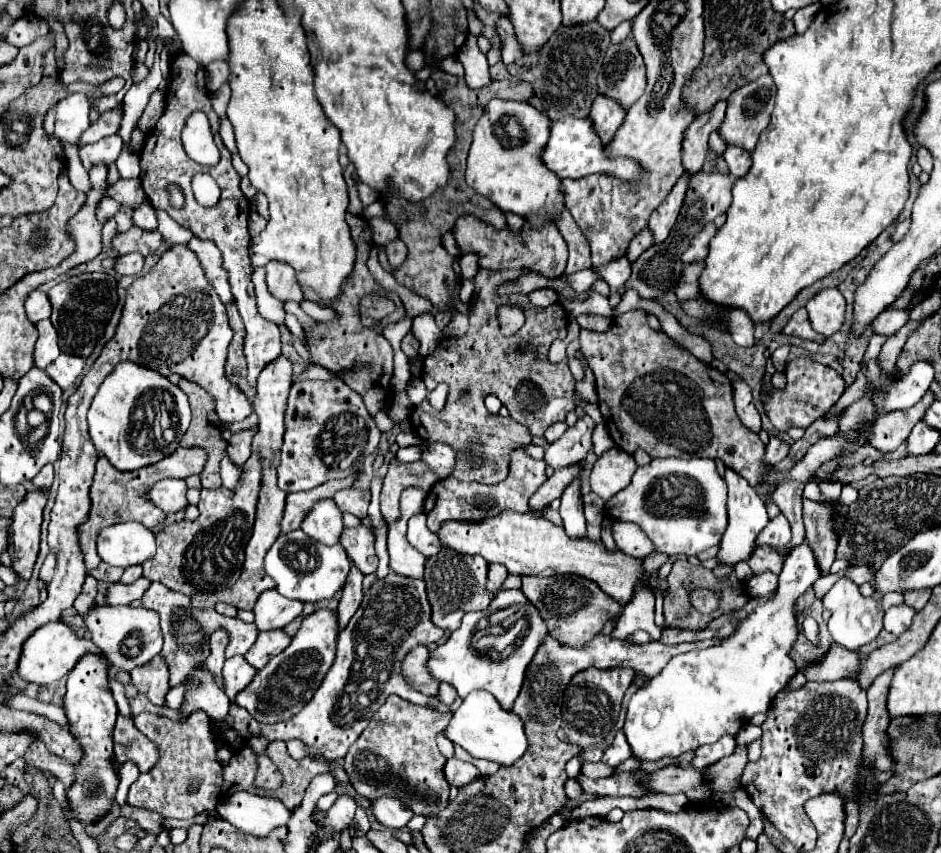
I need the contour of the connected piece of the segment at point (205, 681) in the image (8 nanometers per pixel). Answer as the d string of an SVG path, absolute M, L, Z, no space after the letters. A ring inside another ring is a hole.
M198 668L188 680L200 682L200 686L194 686L192 690L188 690L188 694L182 702L184 716L188 716L196 710L204 710L212 720L226 718L228 708L230 708L230 698L226 698L226 694L218 688L212 674L204 668Z

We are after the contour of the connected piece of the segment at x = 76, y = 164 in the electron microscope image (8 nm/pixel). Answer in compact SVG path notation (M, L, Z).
M62 142L66 154L66 164L67 164L67 175L76 186L76 190L82 190L82 192L88 192L90 190L90 182L88 182L88 172L86 172L83 167L79 155L79 148L76 145L72 145L67 142Z

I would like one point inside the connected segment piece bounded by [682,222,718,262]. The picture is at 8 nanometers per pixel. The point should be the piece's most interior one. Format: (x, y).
(698, 249)

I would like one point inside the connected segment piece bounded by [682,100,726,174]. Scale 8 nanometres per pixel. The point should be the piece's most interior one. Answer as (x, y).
(695, 147)

